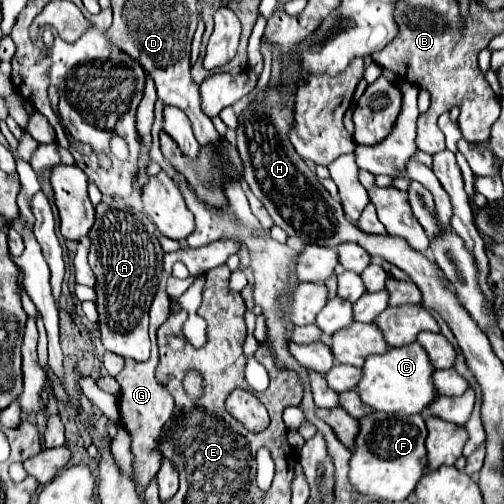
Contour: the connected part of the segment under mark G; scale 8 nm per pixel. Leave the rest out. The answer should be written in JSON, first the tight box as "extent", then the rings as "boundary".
{"extent":[117,283,173,489],"boundary":[[[161,283],[157,289],[157,295],[153,299],[151,305],[151,325],[149,325],[149,333],[151,333],[151,357],[145,363],[137,363],[131,359],[125,359],[125,369],[117,375],[117,381],[121,385],[121,395],[119,395],[119,413],[121,413],[121,423],[127,429],[127,433],[131,435],[131,453],[133,453],[133,481],[137,487],[145,489],[151,479],[155,479],[159,465],[161,465],[161,453],[157,451],[157,439],[161,433],[161,427],[167,423],[167,419],[173,413],[173,397],[167,391],[167,387],[163,387],[157,379],[155,379],[155,371],[159,365],[159,353],[157,353],[157,341],[155,341],[155,333],[159,329],[159,325],[165,323],[167,315],[171,313],[171,301],[169,295],[165,293],[165,285]]]}

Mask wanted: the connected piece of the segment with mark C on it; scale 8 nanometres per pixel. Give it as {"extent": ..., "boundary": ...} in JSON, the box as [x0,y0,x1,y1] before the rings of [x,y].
{"extent":[355,343,437,413],"boundary":[[[411,343],[405,347],[389,349],[383,355],[367,357],[363,365],[363,377],[359,379],[355,391],[359,393],[361,401],[377,411],[385,413],[423,413],[423,409],[437,397],[437,391],[431,381],[433,367],[425,349],[419,343]]]}

